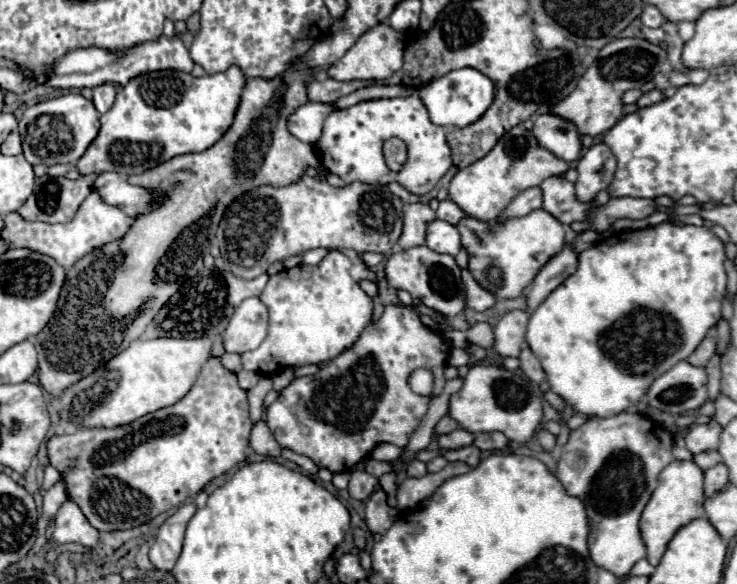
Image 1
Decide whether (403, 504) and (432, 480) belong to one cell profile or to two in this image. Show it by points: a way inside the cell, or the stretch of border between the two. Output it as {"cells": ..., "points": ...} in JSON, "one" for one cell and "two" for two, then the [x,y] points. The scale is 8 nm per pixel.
{"cells":"one","points":[[413,490]]}

